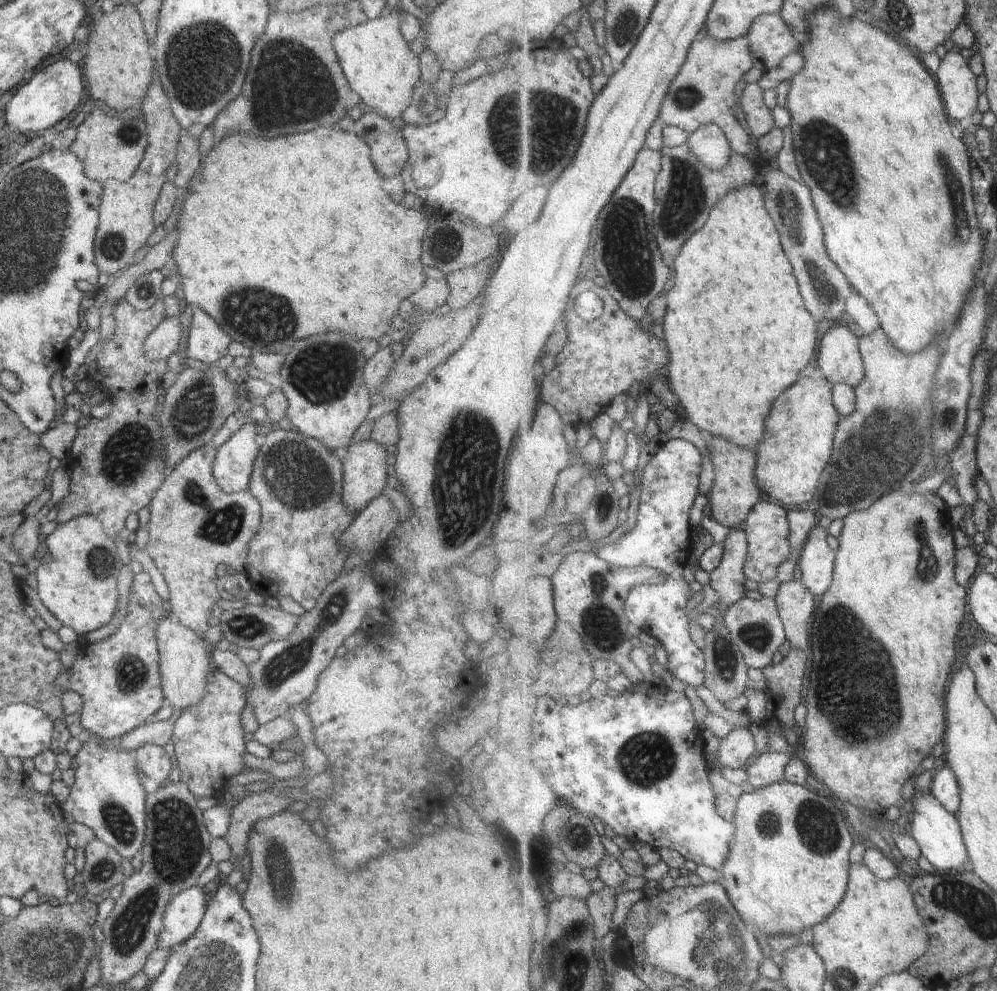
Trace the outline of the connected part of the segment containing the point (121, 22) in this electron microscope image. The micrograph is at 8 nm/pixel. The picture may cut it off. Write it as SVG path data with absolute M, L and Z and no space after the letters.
M118 4L110 12L99 12L90 29L88 49L83 58L89 96L118 111L140 108L148 86L152 84L155 59L138 11L132 4Z

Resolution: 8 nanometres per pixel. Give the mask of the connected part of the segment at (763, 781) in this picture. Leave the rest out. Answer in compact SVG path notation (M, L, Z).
M768 751L758 755L758 760L749 768L750 783L757 789L787 780L786 772L794 756L790 752Z

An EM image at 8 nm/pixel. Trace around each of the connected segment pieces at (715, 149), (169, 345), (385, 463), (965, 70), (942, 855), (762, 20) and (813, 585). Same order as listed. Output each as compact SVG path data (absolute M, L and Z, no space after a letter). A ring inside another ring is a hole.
M714 123L702 125L696 133L691 134L689 145L694 154L714 170L726 170L734 153L729 135Z
M180 316L164 318L160 324L145 338L142 352L148 358L148 362L166 360L176 353L182 338L182 322Z
M371 438L352 443L346 448L346 455L340 461L344 476L342 481L342 502L346 504L348 510L359 513L368 506L368 502L374 500L374 497L383 494L387 487L386 479L391 474L391 460L386 449L380 444L376 444Z
M950 50L941 60L937 73L951 116L969 125L971 116L979 110L981 95L978 75L970 64L970 58L962 52Z
M924 790L923 794L915 794L913 798L915 812L913 812L912 832L915 840L921 847L922 854L940 872L960 872L970 863L970 850L966 846L966 837L962 830L962 823L959 817L954 816L943 802L931 791Z
M781 14L758 17L749 37L755 67L762 72L782 66L788 54L802 49L801 42Z
M816 527L801 554L803 581L816 596L825 596L833 588L837 551L828 544L828 531Z

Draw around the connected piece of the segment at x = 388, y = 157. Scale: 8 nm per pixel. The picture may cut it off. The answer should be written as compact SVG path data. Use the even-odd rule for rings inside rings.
M379 112L364 113L352 132L370 147L372 166L383 178L402 174L408 162L408 148L401 132Z

